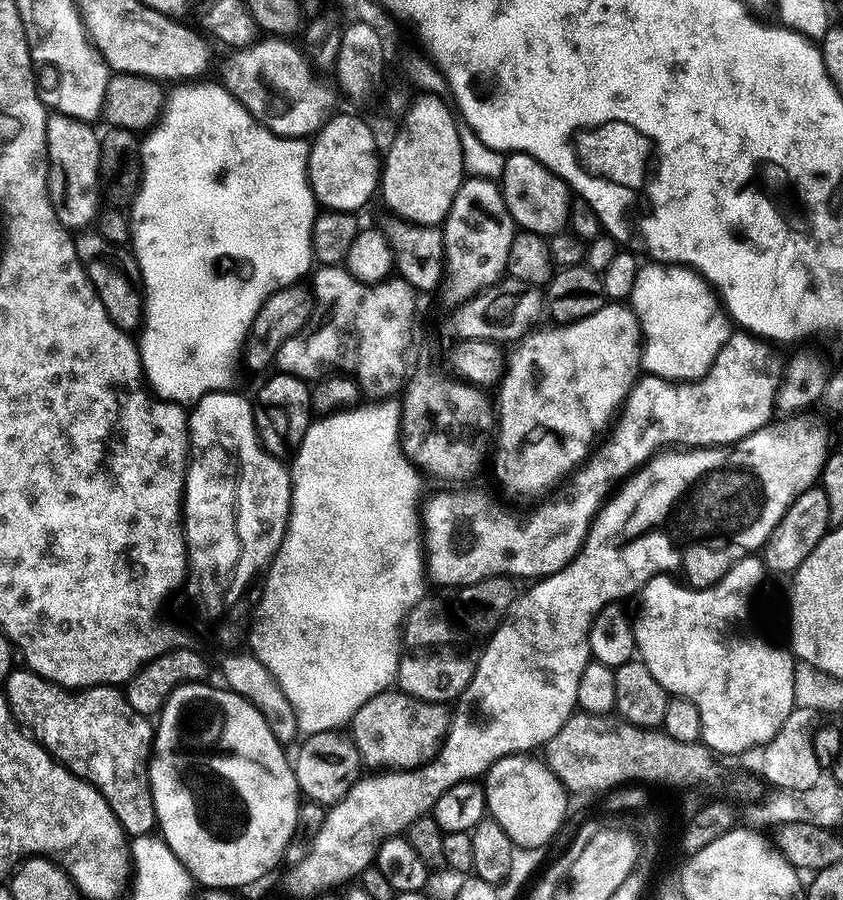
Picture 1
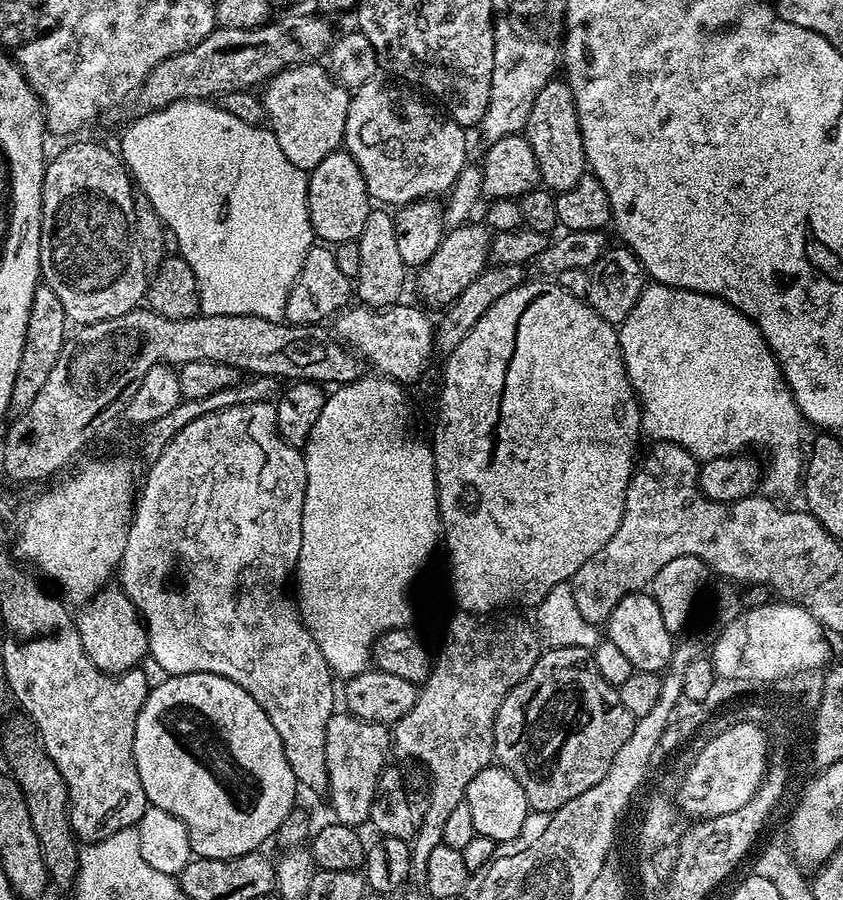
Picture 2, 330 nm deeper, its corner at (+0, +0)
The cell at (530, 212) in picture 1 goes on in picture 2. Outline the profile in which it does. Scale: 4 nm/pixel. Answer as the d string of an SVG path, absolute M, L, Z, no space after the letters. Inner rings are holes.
M553 78L542 86L542 90L538 90L538 98L534 98L534 106L530 106L522 135L530 142L530 150L534 150L540 183L548 191L559 194L570 190L570 186L574 186L574 182L586 174L588 159L584 153L574 94L567 79Z

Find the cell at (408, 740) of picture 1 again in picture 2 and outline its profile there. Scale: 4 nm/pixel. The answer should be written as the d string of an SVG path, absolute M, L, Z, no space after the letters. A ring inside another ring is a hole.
M344 710L333 711L326 726L326 799L332 803L332 812L336 815L333 817L339 823L357 826L368 820L376 797L376 783L389 763L388 748L390 752L390 732L385 725L359 720Z

